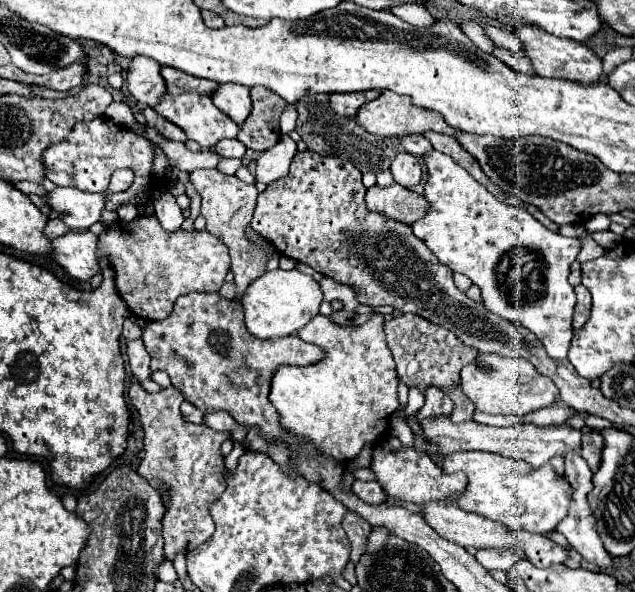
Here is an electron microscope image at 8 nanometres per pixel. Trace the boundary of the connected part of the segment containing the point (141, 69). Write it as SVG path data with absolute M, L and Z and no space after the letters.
M134 57L128 69L128 91L138 103L158 105L166 93L166 81L160 75L160 65L150 57Z

